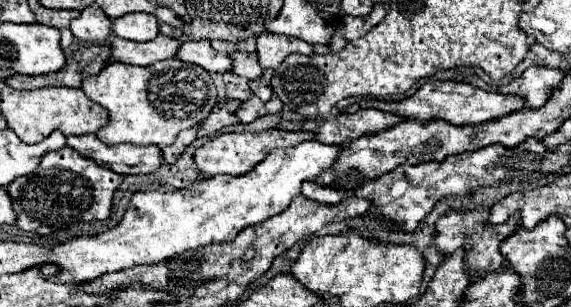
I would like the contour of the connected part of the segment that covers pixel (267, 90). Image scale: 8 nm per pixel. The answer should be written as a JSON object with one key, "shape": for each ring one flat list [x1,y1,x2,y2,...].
{"shape":[[264,74,260,82,251,81,251,83,249,83,249,87,251,87,251,91,253,91,253,95,255,95,255,97,259,97,261,101,269,101,269,97,271,97,271,87,269,87,269,85,263,85,263,83,268,83,265,80]]}

